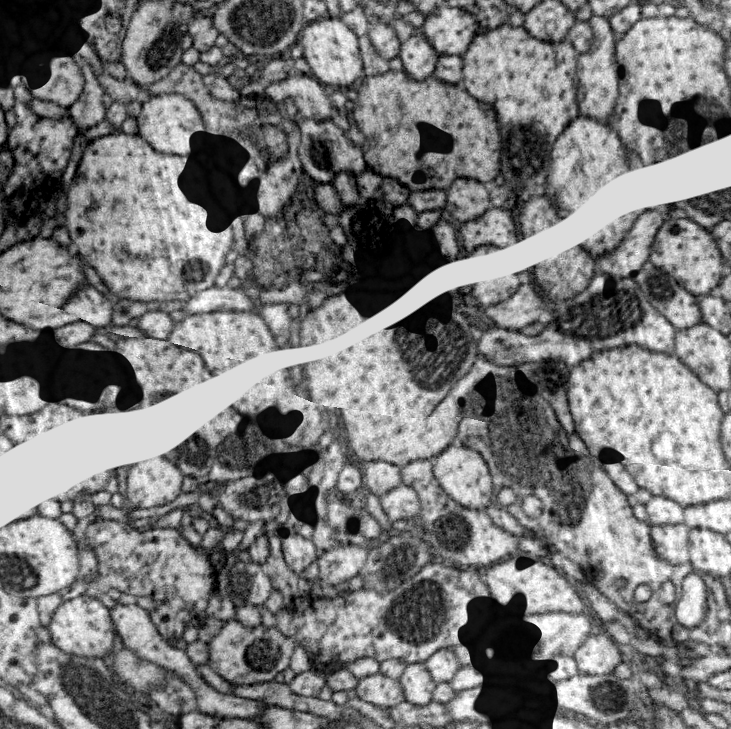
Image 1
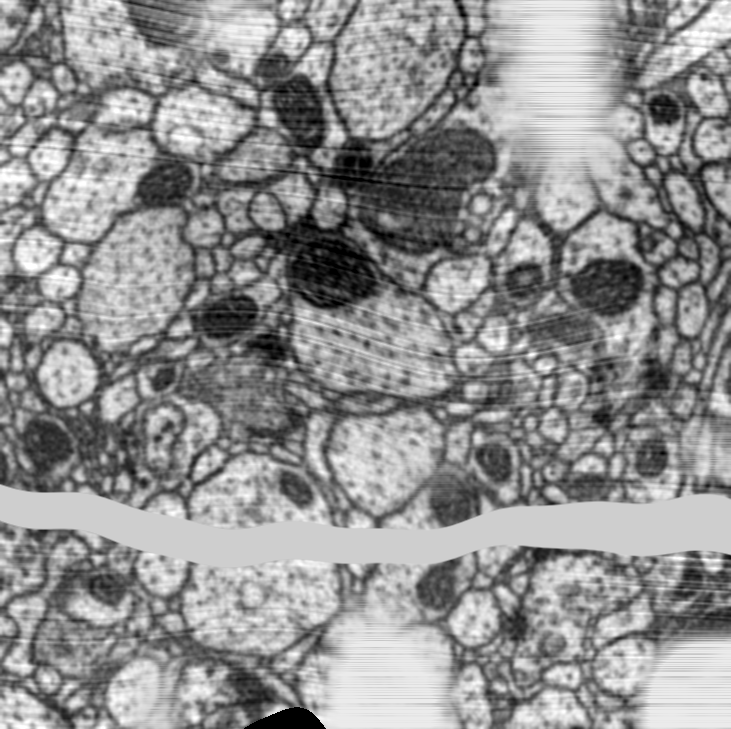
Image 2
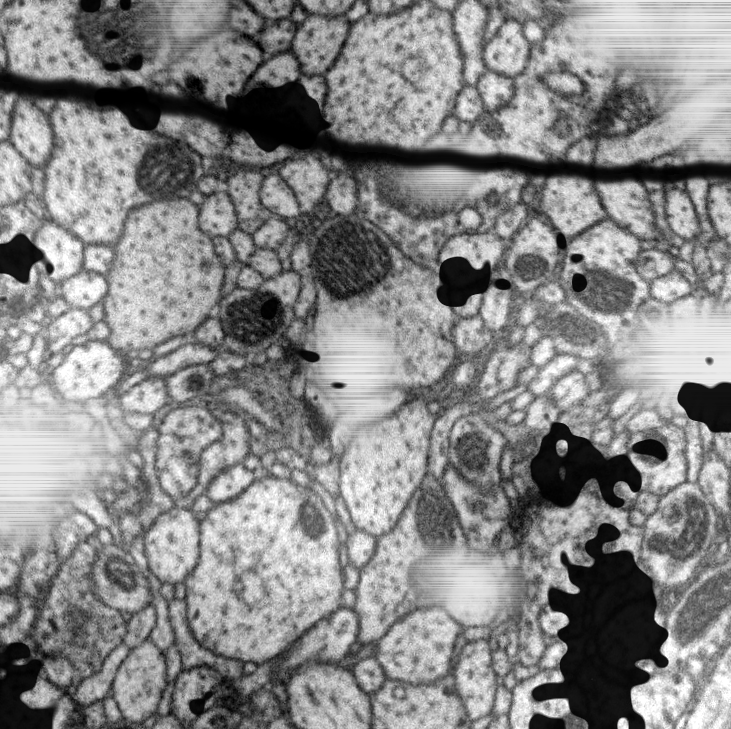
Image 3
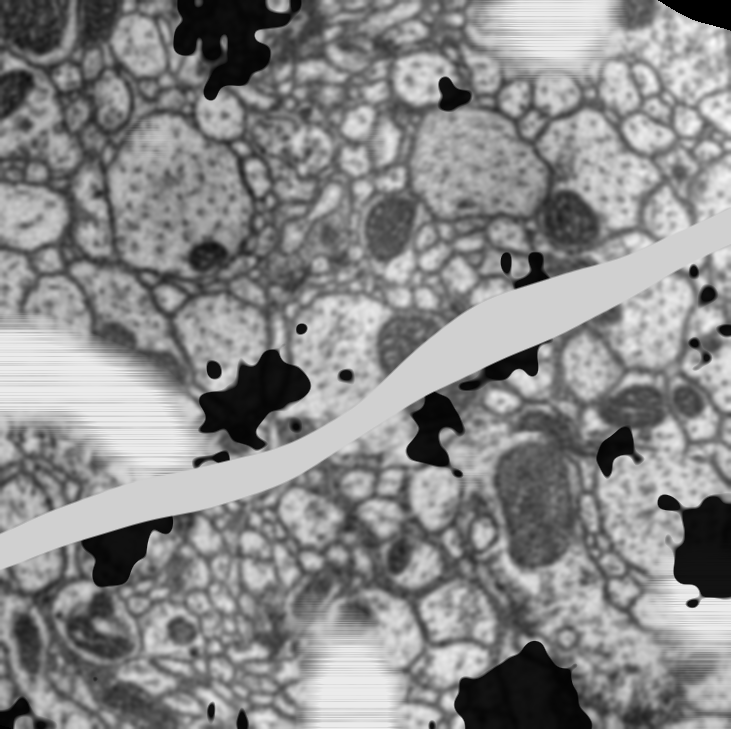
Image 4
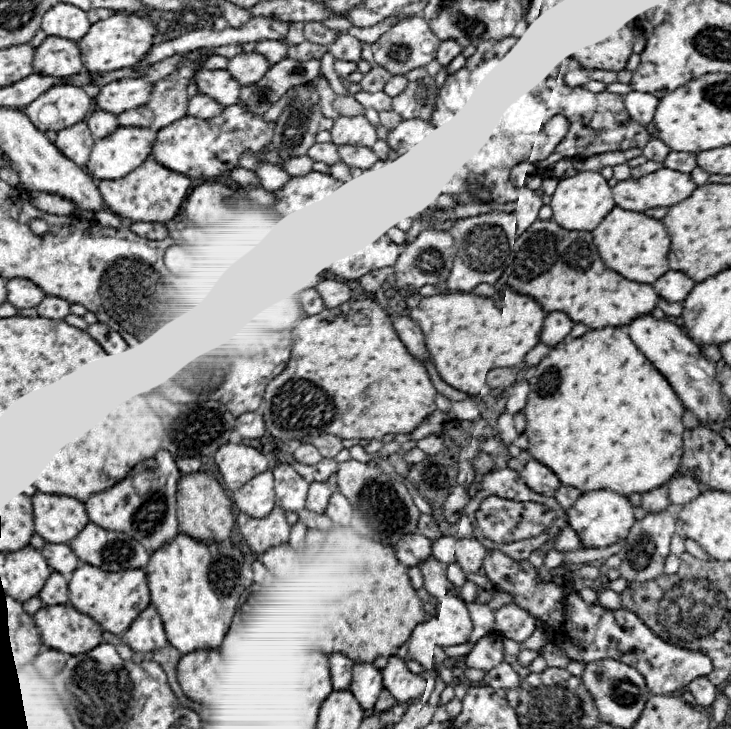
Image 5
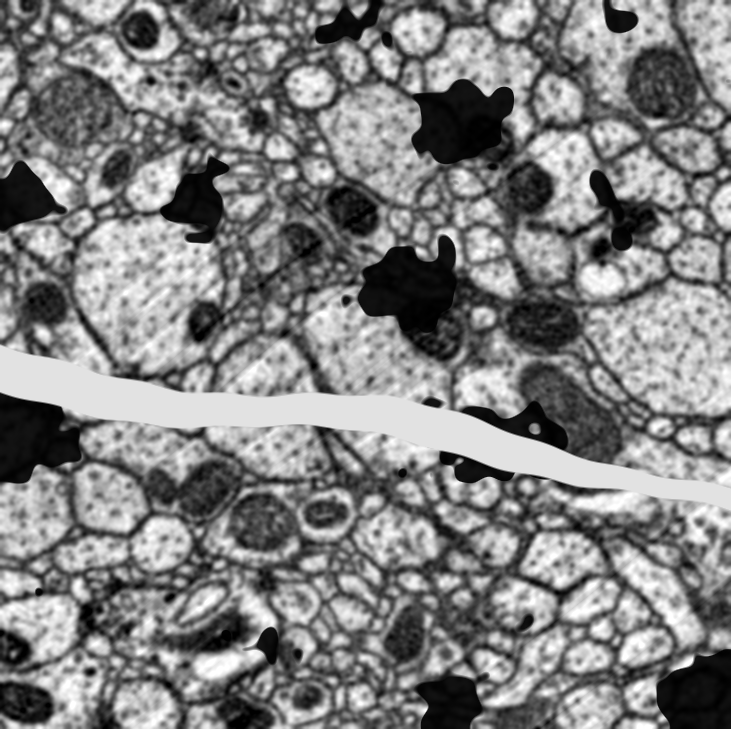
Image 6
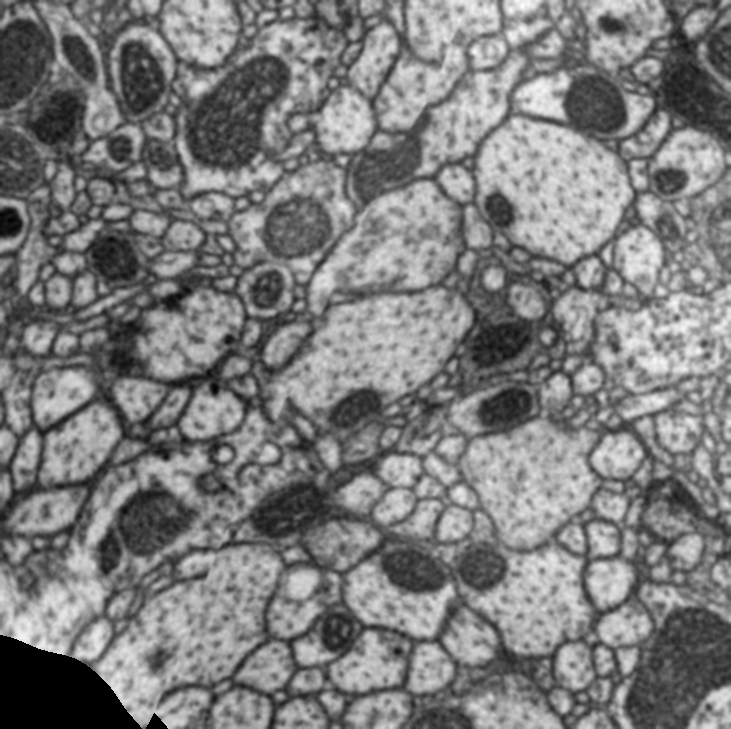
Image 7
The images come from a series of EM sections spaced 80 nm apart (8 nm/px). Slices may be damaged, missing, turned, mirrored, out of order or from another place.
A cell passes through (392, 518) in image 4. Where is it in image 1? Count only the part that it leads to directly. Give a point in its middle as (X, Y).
(402, 501)

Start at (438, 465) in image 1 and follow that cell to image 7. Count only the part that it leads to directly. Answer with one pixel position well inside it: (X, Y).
(216, 410)

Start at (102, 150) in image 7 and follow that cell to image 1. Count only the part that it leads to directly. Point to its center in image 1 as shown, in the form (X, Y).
(246, 655)

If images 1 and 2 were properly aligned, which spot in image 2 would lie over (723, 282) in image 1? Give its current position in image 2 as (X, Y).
(265, 0)

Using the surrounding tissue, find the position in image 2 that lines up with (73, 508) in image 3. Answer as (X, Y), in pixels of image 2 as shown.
(73, 539)

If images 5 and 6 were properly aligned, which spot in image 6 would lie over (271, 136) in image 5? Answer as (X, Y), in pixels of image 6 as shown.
(434, 608)

